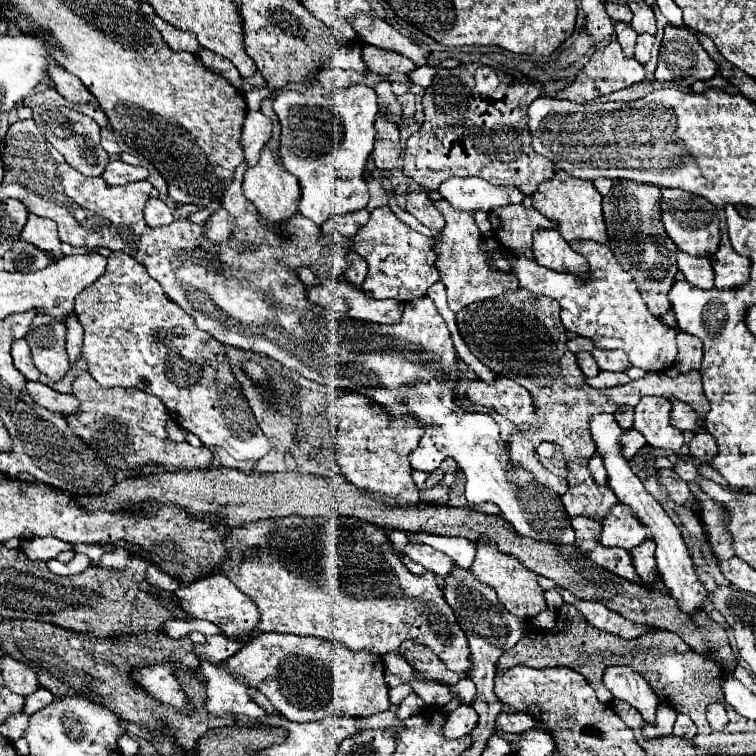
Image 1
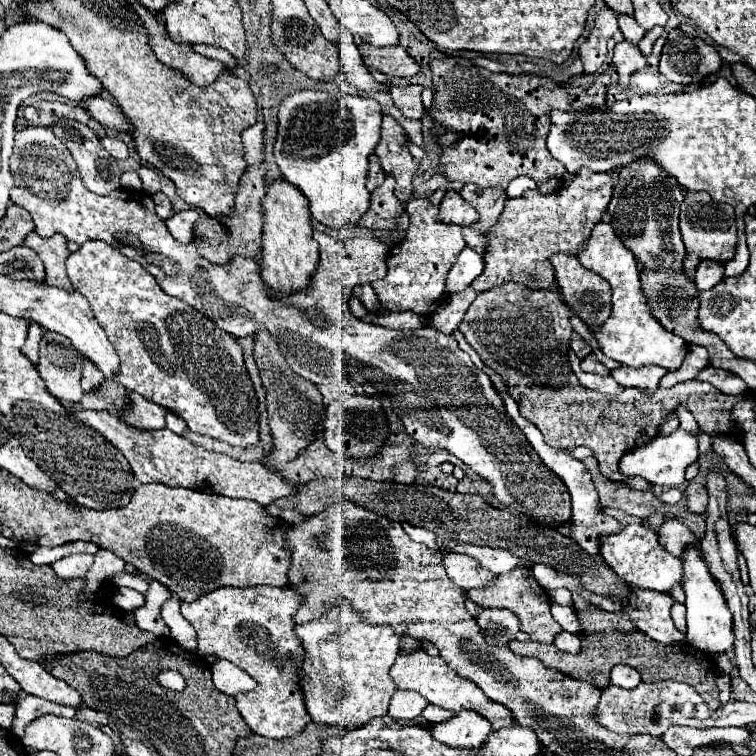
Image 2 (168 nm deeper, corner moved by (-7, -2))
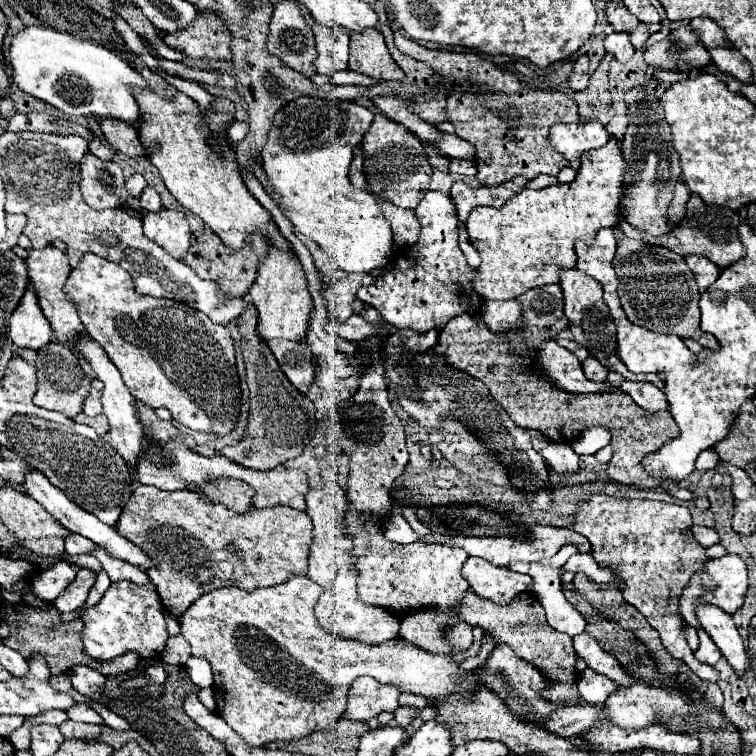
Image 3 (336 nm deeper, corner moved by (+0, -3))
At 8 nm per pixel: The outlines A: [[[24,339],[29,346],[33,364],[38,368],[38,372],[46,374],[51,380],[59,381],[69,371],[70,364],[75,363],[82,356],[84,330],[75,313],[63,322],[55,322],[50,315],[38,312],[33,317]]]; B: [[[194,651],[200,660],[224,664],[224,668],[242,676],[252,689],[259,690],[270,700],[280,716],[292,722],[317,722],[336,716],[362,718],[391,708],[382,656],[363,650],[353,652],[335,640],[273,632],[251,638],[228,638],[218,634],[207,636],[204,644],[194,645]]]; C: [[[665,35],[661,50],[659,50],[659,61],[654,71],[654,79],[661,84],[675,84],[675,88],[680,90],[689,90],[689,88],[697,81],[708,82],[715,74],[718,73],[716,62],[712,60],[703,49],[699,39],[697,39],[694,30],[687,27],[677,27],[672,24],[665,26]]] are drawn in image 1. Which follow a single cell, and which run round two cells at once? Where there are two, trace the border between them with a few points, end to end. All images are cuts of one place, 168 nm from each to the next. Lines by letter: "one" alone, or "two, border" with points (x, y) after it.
A: two, border (63, 322), (67, 330), (65, 349), (71, 363)
B: two, border (248, 638), (236, 652), (225, 663)
C: one

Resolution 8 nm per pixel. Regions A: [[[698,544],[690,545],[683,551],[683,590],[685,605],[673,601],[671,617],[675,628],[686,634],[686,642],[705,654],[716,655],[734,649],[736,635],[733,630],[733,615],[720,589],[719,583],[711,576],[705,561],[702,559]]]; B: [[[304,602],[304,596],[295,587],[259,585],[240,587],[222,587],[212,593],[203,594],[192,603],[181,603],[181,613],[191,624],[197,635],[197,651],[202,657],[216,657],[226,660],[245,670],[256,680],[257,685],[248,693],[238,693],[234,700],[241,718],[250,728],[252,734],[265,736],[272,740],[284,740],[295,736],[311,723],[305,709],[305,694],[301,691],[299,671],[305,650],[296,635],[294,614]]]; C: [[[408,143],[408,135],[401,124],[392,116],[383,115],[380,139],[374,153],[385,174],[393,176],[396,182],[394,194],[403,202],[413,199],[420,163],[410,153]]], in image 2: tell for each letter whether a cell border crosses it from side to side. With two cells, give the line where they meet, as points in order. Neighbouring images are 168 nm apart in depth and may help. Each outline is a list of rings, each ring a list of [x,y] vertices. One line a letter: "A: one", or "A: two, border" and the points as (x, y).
A: two, border (685, 605), (685, 619), (685, 632)
B: one
C: one

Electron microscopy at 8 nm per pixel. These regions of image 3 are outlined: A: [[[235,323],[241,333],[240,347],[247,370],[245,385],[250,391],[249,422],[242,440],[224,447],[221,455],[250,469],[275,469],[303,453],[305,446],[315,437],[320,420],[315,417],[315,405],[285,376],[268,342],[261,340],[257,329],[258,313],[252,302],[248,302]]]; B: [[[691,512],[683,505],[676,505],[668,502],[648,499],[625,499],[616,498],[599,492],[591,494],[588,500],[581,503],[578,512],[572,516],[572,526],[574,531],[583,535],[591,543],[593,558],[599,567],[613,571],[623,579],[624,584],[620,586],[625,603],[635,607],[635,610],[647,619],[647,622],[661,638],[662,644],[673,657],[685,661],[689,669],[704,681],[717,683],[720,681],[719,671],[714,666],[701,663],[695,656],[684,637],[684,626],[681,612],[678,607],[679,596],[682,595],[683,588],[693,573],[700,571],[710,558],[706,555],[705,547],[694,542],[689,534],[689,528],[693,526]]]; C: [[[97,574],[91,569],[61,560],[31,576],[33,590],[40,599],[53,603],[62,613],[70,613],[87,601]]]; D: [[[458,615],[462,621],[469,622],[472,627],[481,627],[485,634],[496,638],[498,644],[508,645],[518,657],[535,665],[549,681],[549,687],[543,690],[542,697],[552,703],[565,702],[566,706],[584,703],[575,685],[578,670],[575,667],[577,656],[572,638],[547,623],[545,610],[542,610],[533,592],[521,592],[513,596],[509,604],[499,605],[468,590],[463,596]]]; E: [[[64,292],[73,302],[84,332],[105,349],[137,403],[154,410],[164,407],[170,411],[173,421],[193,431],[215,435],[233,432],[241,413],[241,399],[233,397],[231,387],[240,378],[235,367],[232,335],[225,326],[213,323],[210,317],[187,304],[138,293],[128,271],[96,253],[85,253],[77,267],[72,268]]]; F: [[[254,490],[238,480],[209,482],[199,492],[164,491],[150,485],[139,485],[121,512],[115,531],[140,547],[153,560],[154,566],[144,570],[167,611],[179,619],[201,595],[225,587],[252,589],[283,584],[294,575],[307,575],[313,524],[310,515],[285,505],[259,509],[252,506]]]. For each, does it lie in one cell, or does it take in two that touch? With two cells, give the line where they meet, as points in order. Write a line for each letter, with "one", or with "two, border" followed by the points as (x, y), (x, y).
A: one
B: one
C: two, border (80, 568), (66, 586), (53, 603)
D: one
E: one
F: two, border (198, 493), (203, 494), (210, 500), (223, 502), (237, 511), (242, 511), (251, 506)

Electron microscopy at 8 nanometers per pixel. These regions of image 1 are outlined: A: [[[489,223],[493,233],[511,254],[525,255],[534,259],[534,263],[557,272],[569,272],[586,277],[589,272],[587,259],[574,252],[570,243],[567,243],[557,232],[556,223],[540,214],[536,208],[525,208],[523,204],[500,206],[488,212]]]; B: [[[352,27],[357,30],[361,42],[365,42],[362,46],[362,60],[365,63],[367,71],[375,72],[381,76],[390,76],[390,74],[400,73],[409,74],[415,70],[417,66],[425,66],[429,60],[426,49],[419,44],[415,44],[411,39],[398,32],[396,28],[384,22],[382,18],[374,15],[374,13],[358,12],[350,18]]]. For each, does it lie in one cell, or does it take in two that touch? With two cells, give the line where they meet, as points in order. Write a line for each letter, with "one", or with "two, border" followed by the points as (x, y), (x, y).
A: two, border (555, 229), (540, 227), (531, 234), (531, 253), (533, 258)
B: two, border (365, 45), (369, 44), (397, 51), (404, 55), (415, 67)

